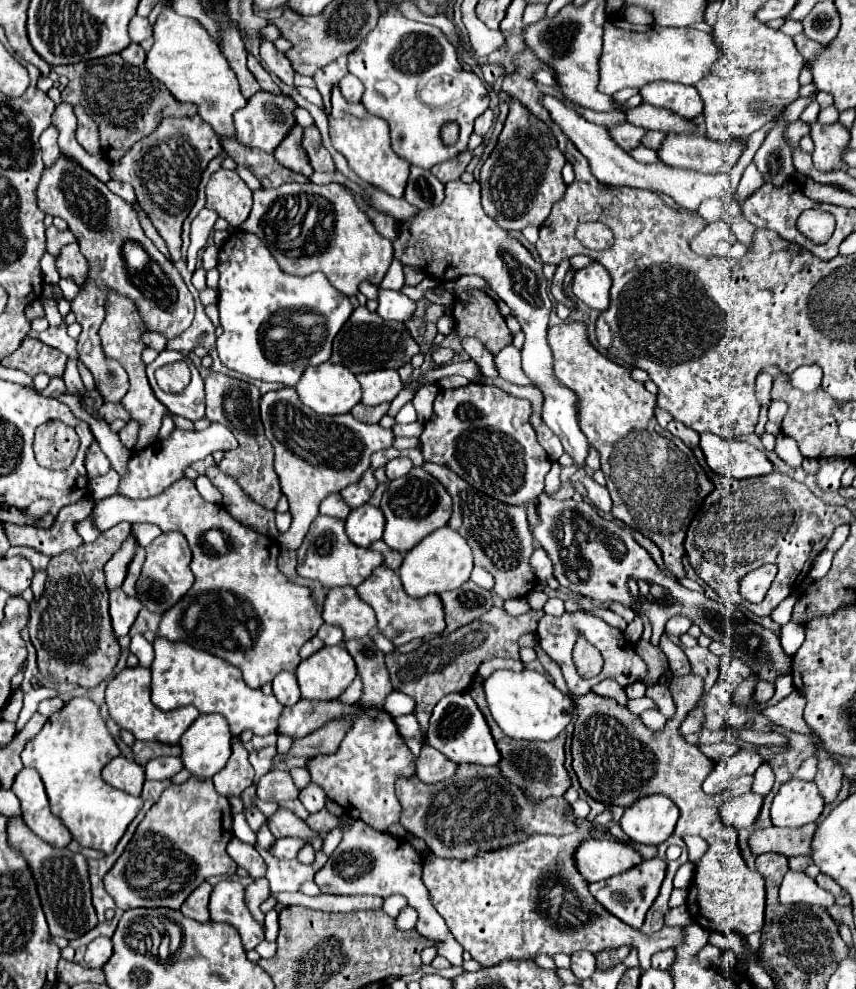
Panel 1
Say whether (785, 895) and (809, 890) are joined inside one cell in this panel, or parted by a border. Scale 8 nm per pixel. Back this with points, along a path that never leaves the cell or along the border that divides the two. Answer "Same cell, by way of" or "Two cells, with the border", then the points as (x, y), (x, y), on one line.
Same cell, by way of (797, 888)

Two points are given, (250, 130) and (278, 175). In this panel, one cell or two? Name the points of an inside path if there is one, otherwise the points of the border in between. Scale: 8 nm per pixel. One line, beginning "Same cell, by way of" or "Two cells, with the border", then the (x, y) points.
Two cells, with the border (235, 137), (236, 140), (244, 144), (244, 146), (259, 148), (264, 152), (273, 154)

